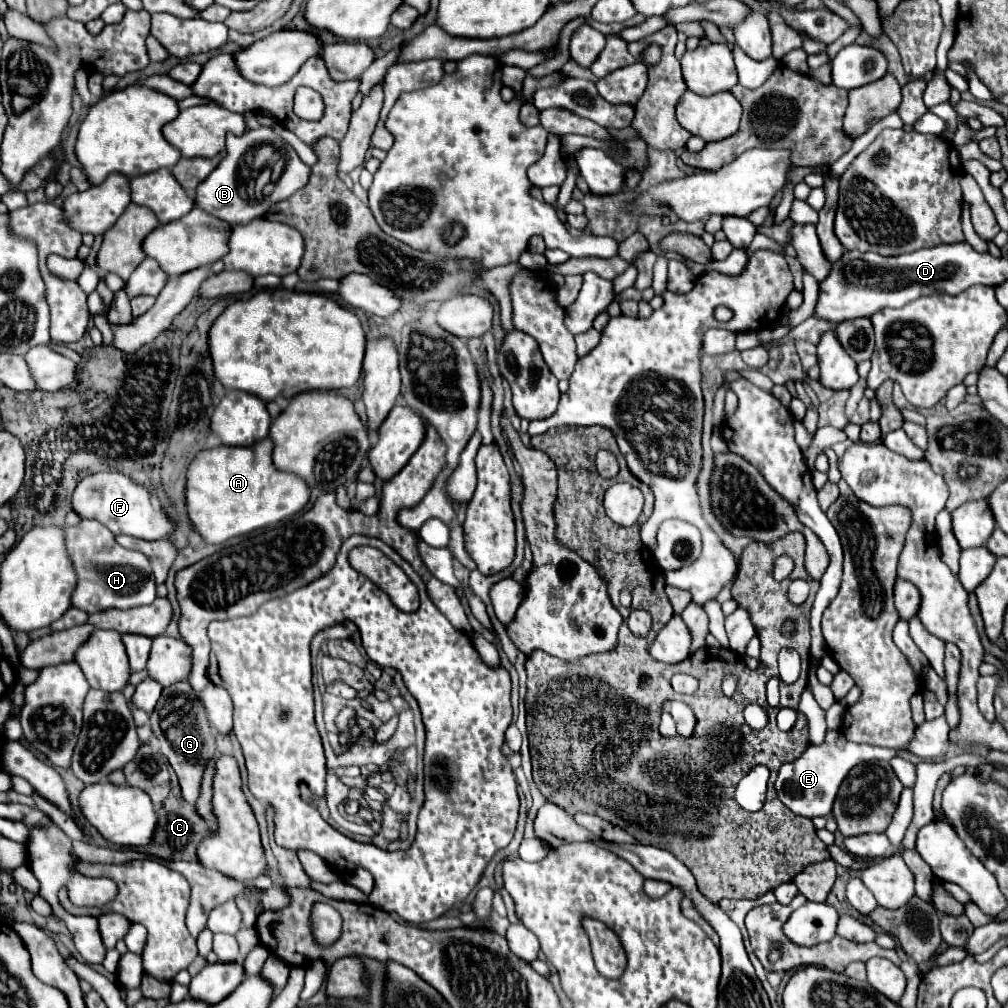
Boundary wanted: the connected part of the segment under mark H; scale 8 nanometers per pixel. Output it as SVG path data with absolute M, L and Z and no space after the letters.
M81 519L73 527L65 527L65 547L77 573L77 587L73 591L73 607L87 613L105 609L131 609L149 605L155 599L155 579L151 575L149 559L139 551L123 549L115 543L113 533L101 523Z

